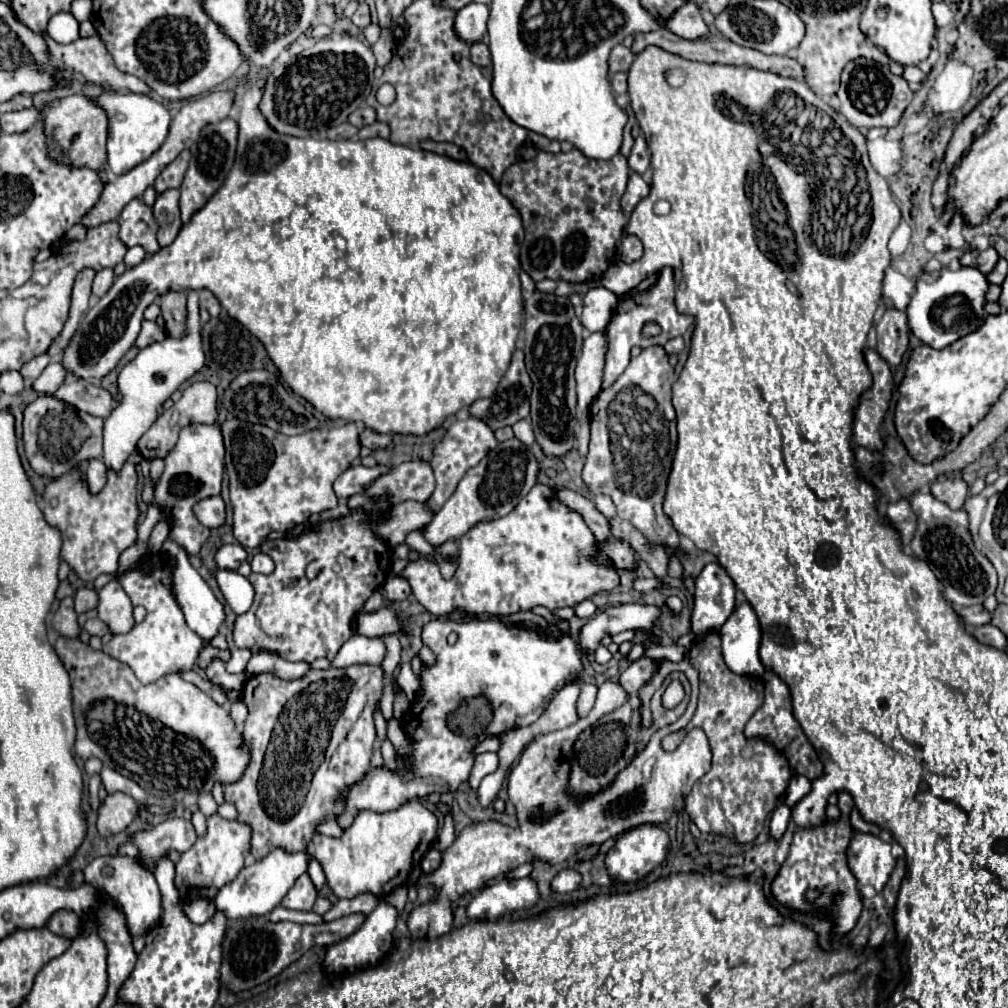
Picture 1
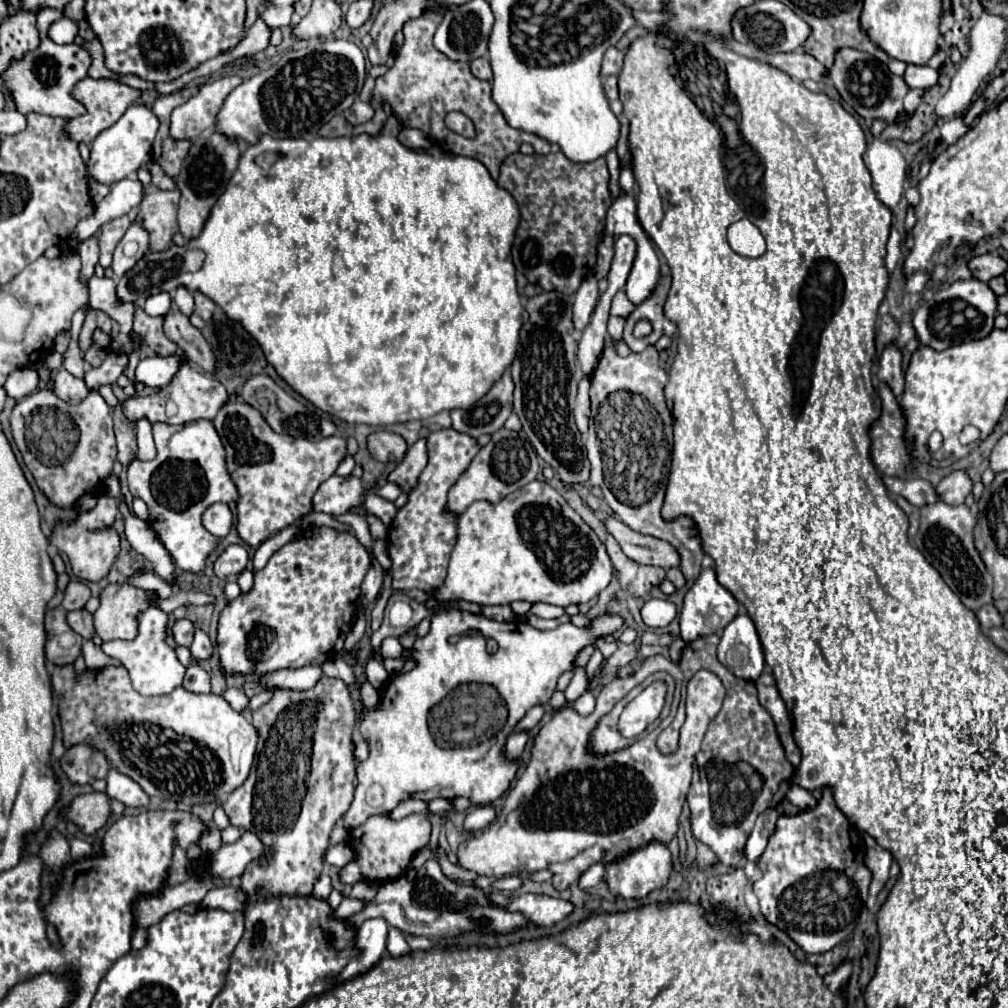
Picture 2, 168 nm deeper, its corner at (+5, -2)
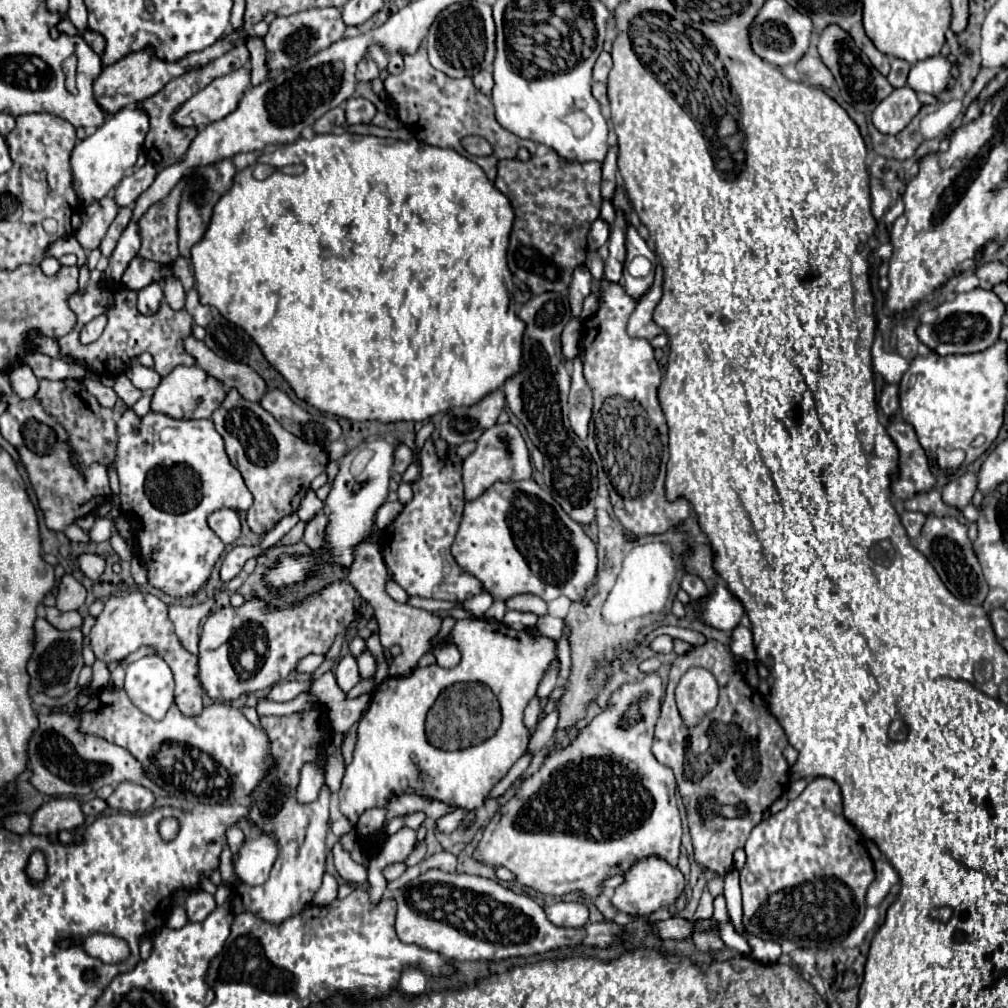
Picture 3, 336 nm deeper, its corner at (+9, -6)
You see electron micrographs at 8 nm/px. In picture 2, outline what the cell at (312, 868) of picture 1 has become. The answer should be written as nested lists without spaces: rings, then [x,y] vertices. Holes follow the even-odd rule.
[[[323,874],[323,876],[319,878],[319,882],[315,884],[315,888],[313,888],[313,896],[315,896],[315,898],[323,898],[323,900],[327,900],[329,894],[331,894],[331,890],[333,890],[333,886],[331,886],[331,878],[329,878],[327,874]]]

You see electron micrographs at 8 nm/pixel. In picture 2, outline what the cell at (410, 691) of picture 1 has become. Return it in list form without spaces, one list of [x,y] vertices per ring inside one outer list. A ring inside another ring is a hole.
[[[383,638],[383,642],[381,642],[383,658],[399,658],[401,652],[403,652],[403,646],[399,644],[397,638]]]

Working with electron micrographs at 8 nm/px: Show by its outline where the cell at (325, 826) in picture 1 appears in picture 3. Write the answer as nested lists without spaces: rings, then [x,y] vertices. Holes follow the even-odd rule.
[[[339,842],[333,846],[333,858],[338,874],[344,880],[357,886],[361,886],[367,881],[367,867],[353,861],[350,853],[343,850]]]

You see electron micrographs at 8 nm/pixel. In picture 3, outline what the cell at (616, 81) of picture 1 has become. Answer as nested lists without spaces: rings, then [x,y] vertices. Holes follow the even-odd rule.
[[[595,82],[595,84],[593,84],[593,96],[597,98],[597,102],[599,102],[603,108],[607,108],[607,106],[609,106],[609,98],[607,98],[607,84],[603,84],[603,82]]]

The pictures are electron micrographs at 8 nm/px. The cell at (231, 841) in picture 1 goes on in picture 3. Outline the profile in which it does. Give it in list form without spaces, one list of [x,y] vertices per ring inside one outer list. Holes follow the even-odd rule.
[[[261,834],[257,838],[245,838],[243,846],[239,848],[233,860],[233,868],[241,882],[257,886],[269,878],[275,858],[277,858],[275,840]]]

